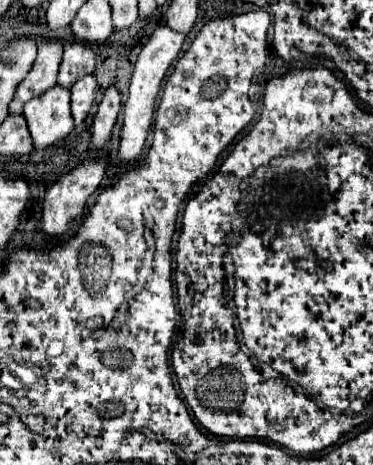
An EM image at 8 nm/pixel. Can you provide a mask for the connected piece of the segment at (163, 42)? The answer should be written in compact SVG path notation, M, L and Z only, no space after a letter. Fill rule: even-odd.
M161 23L153 35L149 37L149 41L145 43L145 47L141 49L137 63L135 63L135 71L131 77L131 87L129 87L129 99L125 103L125 123L121 129L121 145L119 145L119 163L131 163L137 161L141 157L145 139L149 135L149 127L153 121L153 113L155 113L155 99L157 93L161 89L163 77L167 75L167 69L171 67L171 63L177 59L181 47L183 47L185 35L173 31L169 25Z

